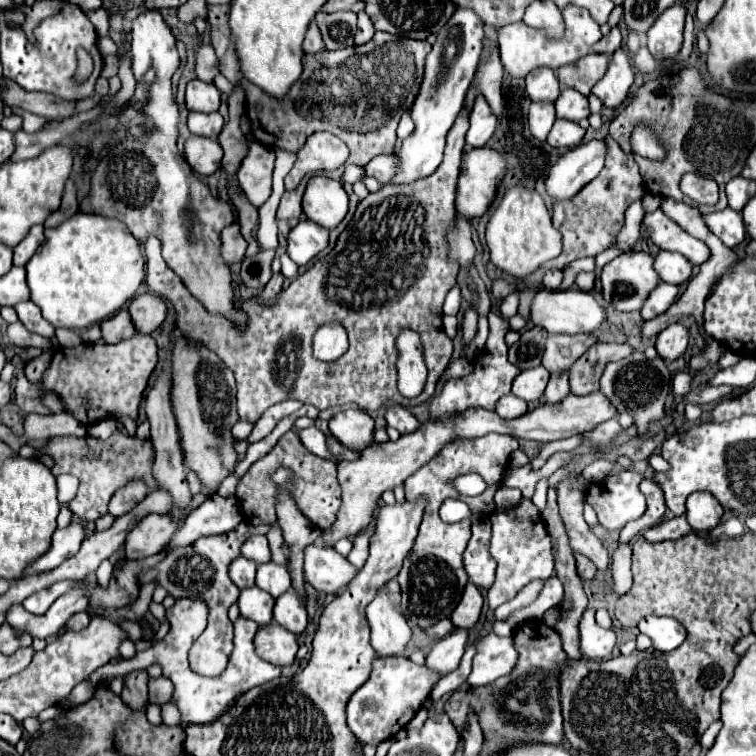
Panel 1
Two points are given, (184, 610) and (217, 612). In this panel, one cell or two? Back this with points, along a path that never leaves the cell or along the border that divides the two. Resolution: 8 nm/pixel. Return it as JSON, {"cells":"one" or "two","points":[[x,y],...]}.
{"cells":"two","points":[[175,600],[191,599],[192,601],[203,601],[207,605],[208,625],[190,649],[190,665]]}

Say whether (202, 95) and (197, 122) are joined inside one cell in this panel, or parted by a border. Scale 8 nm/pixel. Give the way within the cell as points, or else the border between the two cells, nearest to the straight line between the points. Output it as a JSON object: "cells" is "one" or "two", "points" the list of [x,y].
{"cells":"two","points":[[190,112],[197,111],[200,113],[213,113],[218,111]]}

